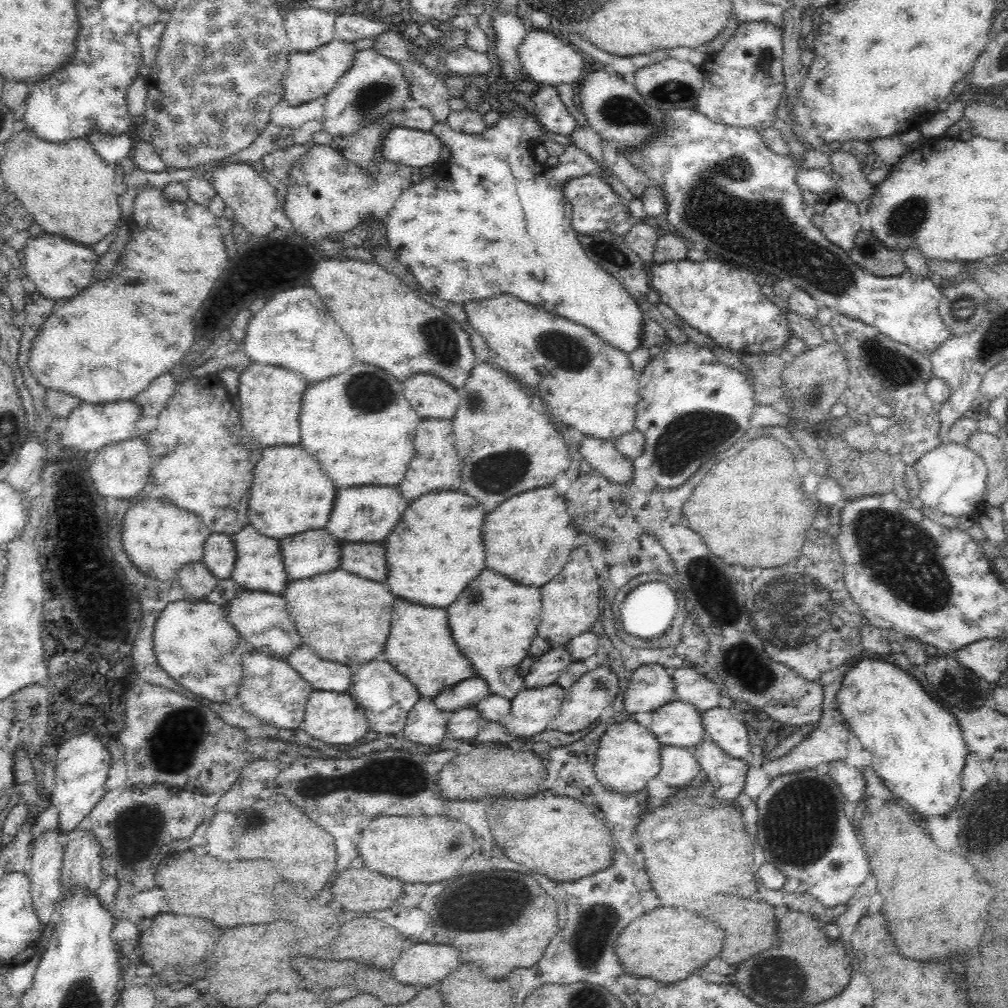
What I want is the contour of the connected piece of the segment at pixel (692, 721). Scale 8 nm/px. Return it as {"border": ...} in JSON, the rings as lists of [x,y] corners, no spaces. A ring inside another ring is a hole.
{"border":[[[671,700],[651,712],[649,729],[661,745],[692,749],[706,738],[700,712],[680,700]]]}

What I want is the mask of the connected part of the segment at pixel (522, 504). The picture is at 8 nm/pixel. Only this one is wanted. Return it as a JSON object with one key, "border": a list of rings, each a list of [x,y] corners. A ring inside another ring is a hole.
{"border":[[[553,486],[522,492],[500,504],[500,508],[484,520],[486,566],[510,580],[540,588],[562,572],[564,564],[570,560],[576,536],[578,530],[571,511]]]}

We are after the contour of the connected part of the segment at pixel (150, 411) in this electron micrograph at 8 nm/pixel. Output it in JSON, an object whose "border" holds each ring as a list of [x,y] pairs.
{"border":[[[171,373],[162,374],[155,378],[146,390],[133,398],[133,401],[141,408],[142,418],[158,416],[177,388]]]}

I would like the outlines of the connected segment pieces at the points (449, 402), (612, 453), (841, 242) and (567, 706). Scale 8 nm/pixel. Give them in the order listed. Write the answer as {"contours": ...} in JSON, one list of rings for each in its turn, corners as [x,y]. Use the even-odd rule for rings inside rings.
{"contours":[[[[428,373],[409,376],[403,393],[422,421],[452,420],[461,399],[460,390]]],[[[584,434],[578,449],[579,454],[608,481],[624,485],[633,480],[633,460],[617,452],[613,440]]],[[[836,201],[830,203],[823,212],[824,223],[821,230],[825,237],[840,248],[848,251],[854,246],[854,240],[864,224],[863,209],[852,201]]],[[[596,667],[588,669],[569,689],[568,696],[561,704],[560,712],[555,716],[554,722],[558,731],[564,734],[574,734],[588,728],[606,706],[611,705],[619,693],[619,678],[610,667]]]]}

